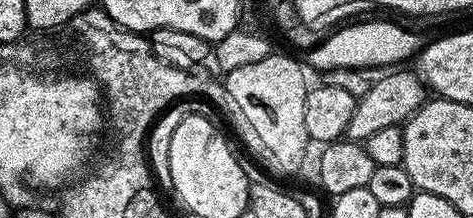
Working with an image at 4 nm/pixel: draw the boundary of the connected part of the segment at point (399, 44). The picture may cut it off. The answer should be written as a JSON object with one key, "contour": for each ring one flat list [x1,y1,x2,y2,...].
{"contour":[[359,22,356,26,343,26,336,34,329,35,320,46,308,52,305,62,308,67,316,66,319,72,337,68,391,68,406,63,403,62,406,58,414,59,424,45,424,39,395,22]]}

